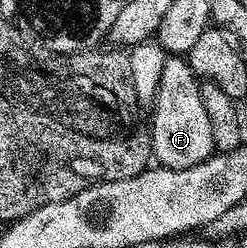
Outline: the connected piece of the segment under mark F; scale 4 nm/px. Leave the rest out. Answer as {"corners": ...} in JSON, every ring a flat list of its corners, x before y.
{"corners":[[167,55,152,108,154,108,154,117,148,120,150,150,153,159,161,167,184,170,215,155,212,122,208,118,208,110,204,110,200,77,194,73,185,55]]}

